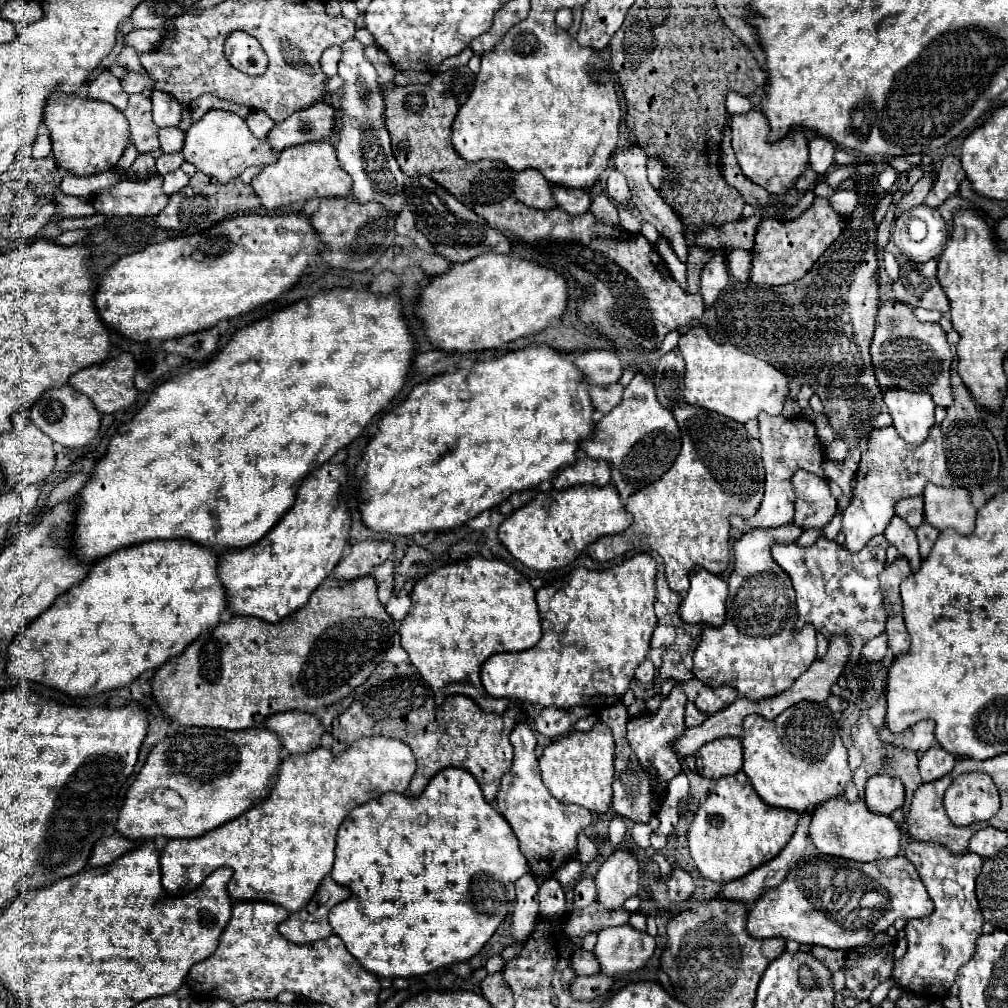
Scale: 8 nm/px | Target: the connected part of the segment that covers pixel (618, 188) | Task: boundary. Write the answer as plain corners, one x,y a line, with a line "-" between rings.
612,170
606,182
606,190
608,196
612,200
616,200
618,204
628,204
630,202
630,190
628,190
628,182
626,178
622,178
622,174
618,174
618,170

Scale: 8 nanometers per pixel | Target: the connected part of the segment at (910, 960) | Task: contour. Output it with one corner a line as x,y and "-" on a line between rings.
914,838
908,840
904,852
906,858
916,866
936,908
926,918
908,920
904,928
908,950
894,964
894,980
906,992
914,992
926,1000
940,1000
950,992
958,968
970,960
974,954
974,944
982,934
984,918
974,894
974,882
980,874
982,858
970,854
968,850
964,854
952,854
938,842
928,844

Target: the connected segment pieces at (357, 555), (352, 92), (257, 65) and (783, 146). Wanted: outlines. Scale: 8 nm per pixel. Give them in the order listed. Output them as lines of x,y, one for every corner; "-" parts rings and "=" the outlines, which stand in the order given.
364,540
352,544
350,554
342,558
334,570
338,580
354,580
366,576
374,570
374,566
386,562
394,552
394,544
390,540
=
348,40
342,44
342,58
338,64
338,76
344,80
342,86
342,98
340,98
340,112
342,112
342,126
338,130
338,162
340,166
352,176
352,192
358,202
376,200
386,210
390,208
394,214
402,210
404,198
404,186
406,186
406,174
400,170
392,148
390,148
390,136
386,130
386,102
380,94
380,82
374,66
364,58
364,48
356,40
=
232,32
224,42
224,52
234,68
252,76
260,76
268,66
266,52
260,42
246,32
=
752,108
746,114
730,114
730,130
732,130
732,148
736,160
746,178
764,186
772,194
784,194
796,182
796,178
808,166
808,138
802,130
788,132
784,138
770,142
768,132
770,124
762,110

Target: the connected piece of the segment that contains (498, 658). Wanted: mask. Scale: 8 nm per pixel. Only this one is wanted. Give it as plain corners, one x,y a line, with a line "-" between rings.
640,552
608,570
574,568
568,576
536,590
536,602
542,618
542,638
534,648
524,652
490,656
480,672
486,692
494,698
528,700
538,706
588,706
602,710
612,706
628,690
636,666
650,652
652,632
658,624
654,614
658,564
648,552

